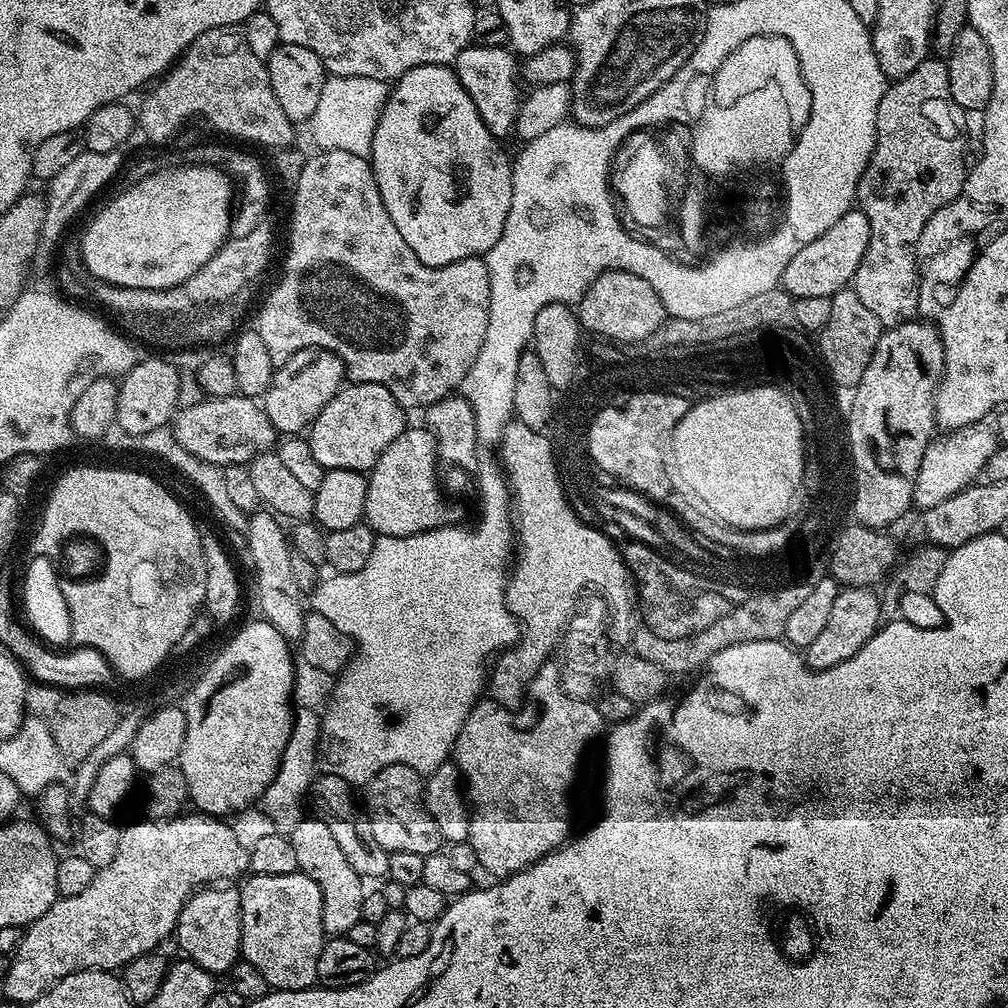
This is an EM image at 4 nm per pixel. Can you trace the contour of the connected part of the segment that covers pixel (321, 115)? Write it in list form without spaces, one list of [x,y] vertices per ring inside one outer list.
[[[353,76],[327,77],[310,121],[312,136],[318,144],[316,146],[323,151],[344,150],[367,159],[372,153],[374,130],[388,101],[389,91],[389,85],[383,80]]]

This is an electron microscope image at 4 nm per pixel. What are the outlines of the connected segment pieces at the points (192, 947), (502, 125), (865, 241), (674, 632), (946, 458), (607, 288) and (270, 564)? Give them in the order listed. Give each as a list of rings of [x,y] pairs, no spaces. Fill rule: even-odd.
[[[209,886],[200,889],[199,892],[195,892],[191,898],[186,902],[186,906],[182,906],[182,914],[178,918],[176,923],[176,930],[174,933],[174,940],[180,943],[180,948],[187,959],[193,960],[195,964],[198,965],[202,970],[213,974],[226,974],[235,966],[237,960],[241,959],[242,953],[240,950],[240,939],[242,938],[242,914],[240,913],[240,888],[236,886]]]
[[[473,43],[456,55],[454,71],[458,82],[462,82],[462,90],[470,94],[470,102],[478,106],[478,114],[482,114],[482,122],[486,122],[490,134],[497,138],[511,137],[522,103],[522,92],[515,84],[518,80],[517,57],[507,47],[487,48]]]
[[[859,210],[842,214],[826,234],[814,238],[810,246],[802,246],[802,250],[790,258],[790,266],[786,266],[780,284],[793,298],[831,297],[851,285],[862,262],[862,254],[866,254],[866,246],[870,246],[870,222],[866,214]]]
[[[624,542],[619,545],[619,549],[625,566],[632,574],[634,592],[638,597],[638,612],[644,615],[643,627],[658,634],[658,638],[686,638],[686,633],[711,624],[712,620],[720,616],[724,600],[720,600],[716,592],[711,592],[696,577],[672,568],[671,564],[664,563],[647,548],[641,548],[640,543]]]
[[[987,423],[970,424],[967,428],[958,428],[944,434],[944,437],[933,439],[928,449],[922,454],[922,466],[914,486],[912,499],[917,509],[938,506],[946,498],[958,494],[969,484],[977,483],[978,477],[986,466],[986,458],[994,454],[998,447],[996,433]]]
[[[603,272],[578,301],[578,313],[584,317],[583,322],[589,328],[623,339],[645,336],[656,328],[656,324],[666,320],[662,302],[658,294],[654,294],[654,286],[638,278],[638,274],[625,272]]]
[[[257,510],[247,517],[248,556],[256,567],[256,596],[260,599],[259,615],[275,626],[289,642],[299,641],[303,634],[305,606],[300,605],[302,593],[291,569],[290,536],[285,525],[273,513]]]

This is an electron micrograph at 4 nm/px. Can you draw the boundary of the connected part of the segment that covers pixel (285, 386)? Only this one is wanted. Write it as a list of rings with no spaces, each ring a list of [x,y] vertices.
[[[304,348],[273,371],[268,391],[262,397],[262,407],[277,433],[300,434],[315,422],[326,402],[337,396],[345,384],[344,363],[338,354],[325,348]]]

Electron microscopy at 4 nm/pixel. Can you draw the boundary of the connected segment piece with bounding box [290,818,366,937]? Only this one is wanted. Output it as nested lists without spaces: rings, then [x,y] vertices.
[[[303,818],[290,833],[294,855],[298,858],[300,871],[314,878],[314,882],[318,882],[318,890],[322,890],[322,926],[325,933],[329,937],[347,937],[350,928],[360,921],[366,884],[354,866],[350,866],[346,854],[342,854],[334,834],[330,834],[330,826],[319,818],[311,819]]]

